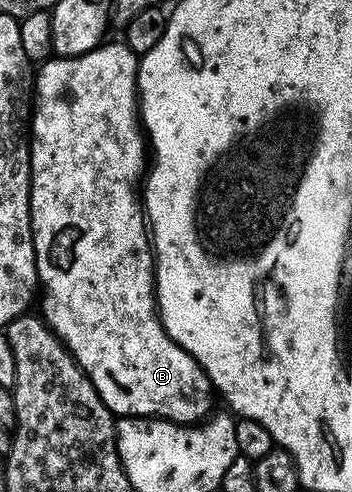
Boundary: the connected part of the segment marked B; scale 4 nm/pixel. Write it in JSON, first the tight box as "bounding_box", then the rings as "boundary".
{"bounding_box":[28,42,212,424],"boundary":[[[107,42],[99,43],[98,47],[93,48],[90,52],[85,52],[83,56],[54,56],[47,59],[41,65],[42,68],[37,69],[36,79],[32,84],[32,119],[28,124],[28,147],[30,149],[30,229],[32,230],[32,238],[34,239],[34,253],[36,254],[36,270],[38,271],[38,283],[40,285],[40,300],[42,296],[42,312],[40,311],[41,319],[45,320],[46,325],[50,327],[51,332],[62,341],[63,346],[70,351],[71,356],[77,362],[78,367],[85,372],[86,376],[92,382],[92,386],[96,390],[96,394],[104,402],[104,406],[109,412],[114,413],[115,417],[123,416],[148,416],[160,420],[170,420],[173,424],[196,424],[205,421],[211,415],[210,396],[212,397],[212,385],[206,376],[206,371],[198,365],[196,358],[192,358],[192,354],[188,354],[176,342],[172,342],[172,338],[166,333],[162,326],[161,320],[158,319],[158,309],[154,303],[154,260],[152,257],[152,244],[148,239],[148,225],[144,219],[144,208],[134,197],[134,179],[143,175],[144,169],[148,164],[148,144],[144,139],[144,133],[140,127],[140,117],[138,115],[138,61],[139,57],[127,46],[125,42],[118,44],[106,44]]]}

